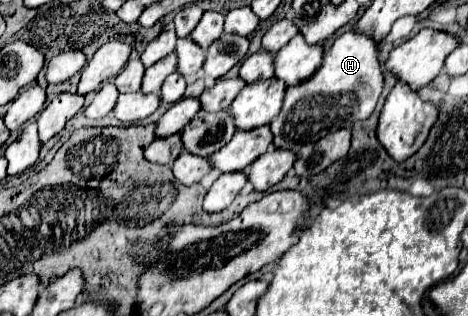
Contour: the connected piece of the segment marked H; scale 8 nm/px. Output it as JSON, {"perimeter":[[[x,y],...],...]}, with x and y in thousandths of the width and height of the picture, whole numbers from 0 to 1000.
{"perimeter":[[[756,92],[726,111],[697,161],[688,212],[632,275],[615,275],[598,364],[577,389],[585,421],[585,459],[603,472],[637,478],[654,453],[688,440],[697,421],[722,415],[756,383],[786,377],[821,282],[816,206],[808,193],[808,136]]]}

